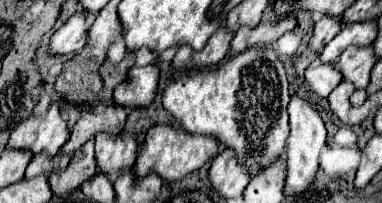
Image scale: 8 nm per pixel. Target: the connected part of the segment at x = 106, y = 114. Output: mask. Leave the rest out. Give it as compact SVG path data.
M95 103L91 109L87 109L81 115L81 119L77 121L77 127L73 129L69 141L61 147L61 153L73 157L97 133L109 133L109 135L121 133L125 119L127 119L125 107Z

